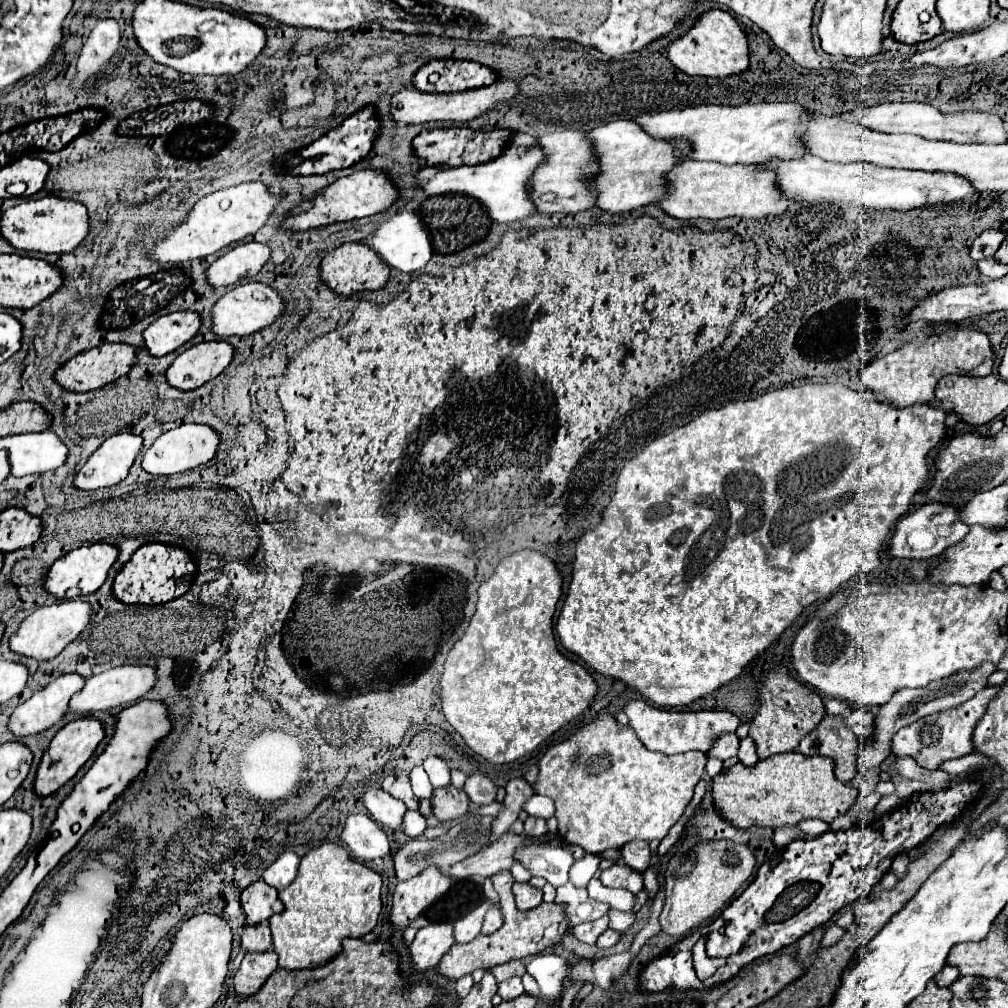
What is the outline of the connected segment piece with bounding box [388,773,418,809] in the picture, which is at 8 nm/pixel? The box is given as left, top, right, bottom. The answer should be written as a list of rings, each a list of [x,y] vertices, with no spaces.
[[[398,773],[394,785],[388,789],[388,793],[408,805],[408,809],[418,809],[418,797],[410,789],[410,781],[406,773]]]

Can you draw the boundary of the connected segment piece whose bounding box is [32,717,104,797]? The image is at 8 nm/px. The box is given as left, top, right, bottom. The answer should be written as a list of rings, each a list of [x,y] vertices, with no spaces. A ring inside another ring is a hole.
[[[82,717],[82,719],[70,721],[66,727],[62,727],[54,735],[54,739],[50,741],[48,751],[42,755],[42,759],[38,763],[34,785],[32,785],[36,797],[54,795],[68,779],[72,779],[78,773],[78,769],[92,757],[96,745],[102,741],[102,737],[104,737],[102,723],[96,721],[96,719],[90,719],[90,717]]]

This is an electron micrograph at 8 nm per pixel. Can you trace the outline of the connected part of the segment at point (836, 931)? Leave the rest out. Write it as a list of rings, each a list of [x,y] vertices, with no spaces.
[[[830,925],[828,927],[828,931],[824,933],[824,937],[822,937],[820,947],[828,947],[830,945],[834,945],[836,941],[840,941],[840,937],[844,935],[844,929],[840,929],[838,925]]]

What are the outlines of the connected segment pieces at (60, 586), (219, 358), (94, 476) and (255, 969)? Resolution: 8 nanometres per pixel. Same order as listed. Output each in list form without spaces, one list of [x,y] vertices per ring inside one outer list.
[[[108,543],[84,545],[84,547],[78,547],[70,553],[66,553],[58,561],[54,561],[52,567],[48,569],[46,581],[44,581],[46,593],[52,595],[54,599],[60,599],[60,601],[94,593],[104,583],[104,579],[108,575],[108,569],[116,561],[116,553],[118,553],[118,549],[114,545],[108,545]]]
[[[226,341],[198,343],[180,353],[166,369],[166,381],[182,391],[196,389],[218,377],[232,361],[234,347]]]
[[[116,433],[108,437],[78,469],[74,477],[74,487],[90,491],[120,483],[128,475],[140,449],[142,439],[138,435]]]
[[[274,951],[246,953],[240,969],[234,975],[234,989],[240,997],[250,997],[256,993],[264,981],[276,971],[278,957]]]

